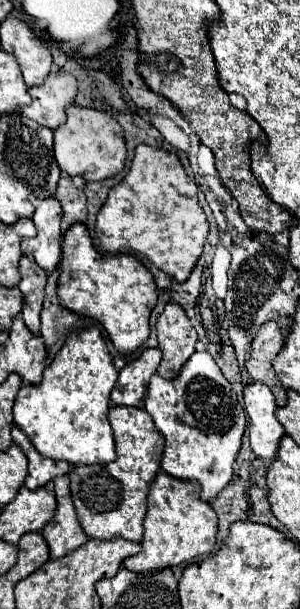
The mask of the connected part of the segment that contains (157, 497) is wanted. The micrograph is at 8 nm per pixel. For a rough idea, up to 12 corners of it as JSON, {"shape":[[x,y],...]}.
{"shape":[[160,471],[142,551],[124,561],[154,573],[210,555],[216,513],[196,483]]}

